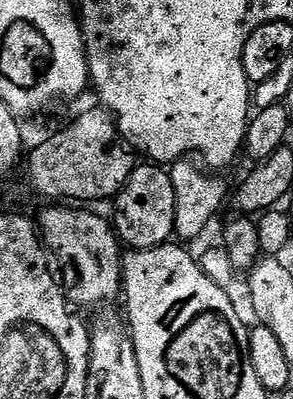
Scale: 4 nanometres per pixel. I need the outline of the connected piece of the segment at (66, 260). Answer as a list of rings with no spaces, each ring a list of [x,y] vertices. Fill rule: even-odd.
[[[51,206],[41,220],[41,239],[49,249],[50,255],[59,259],[63,267],[61,283],[72,305],[103,304],[121,292],[121,241],[113,227],[112,221],[95,212],[78,212],[75,206]]]

